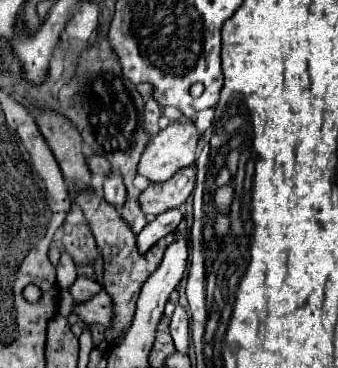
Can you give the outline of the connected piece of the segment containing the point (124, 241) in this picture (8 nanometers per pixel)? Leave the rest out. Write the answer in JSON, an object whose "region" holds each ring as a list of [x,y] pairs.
{"region":[[[84,189],[76,195],[76,205],[82,209],[88,227],[92,231],[92,235],[96,237],[98,247],[102,249],[102,259],[104,259],[104,291],[112,297],[112,325],[106,329],[106,341],[108,345],[114,345],[132,325],[132,317],[134,317],[134,309],[136,309],[136,299],[138,293],[144,285],[144,281],[158,269],[164,249],[168,247],[168,243],[172,241],[172,235],[160,239],[146,255],[140,255],[136,251],[136,239],[132,237],[132,231],[128,231],[128,225],[118,217],[118,211],[114,209],[114,205],[106,203],[94,189]]]}

